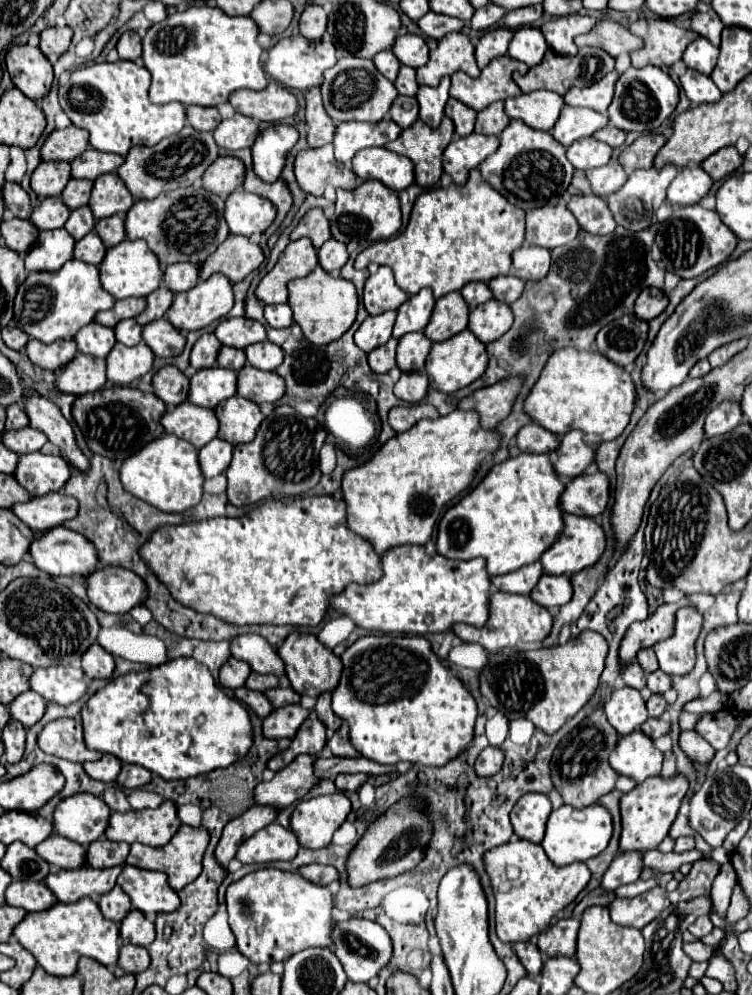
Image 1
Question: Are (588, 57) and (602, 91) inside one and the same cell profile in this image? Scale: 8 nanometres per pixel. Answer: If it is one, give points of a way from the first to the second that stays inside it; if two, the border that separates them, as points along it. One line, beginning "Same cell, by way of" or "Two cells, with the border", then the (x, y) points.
Two cells, with the border (563, 96), (572, 87), (588, 88), (590, 85), (595, 85), (614, 70)

